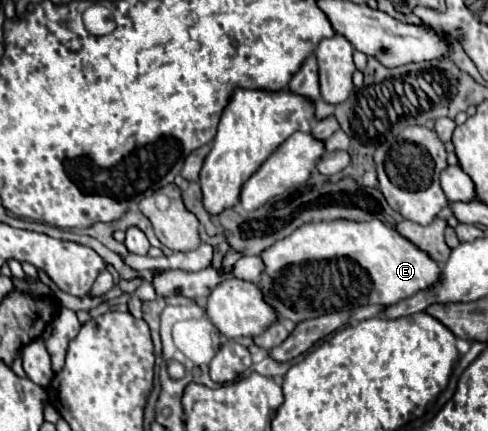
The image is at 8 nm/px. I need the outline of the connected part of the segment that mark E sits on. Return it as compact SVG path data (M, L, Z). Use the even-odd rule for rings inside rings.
M333 219L325 223L305 223L297 227L291 235L279 239L271 247L259 253L265 269L255 283L261 287L265 303L273 307L279 319L289 319L293 323L307 321L319 315L327 315L333 311L349 311L353 307L363 305L393 305L409 295L431 287L439 275L439 265L429 259L423 251L419 251L413 243L401 237L393 227L381 223L379 219L371 219L369 223L353 223L347 219Z

